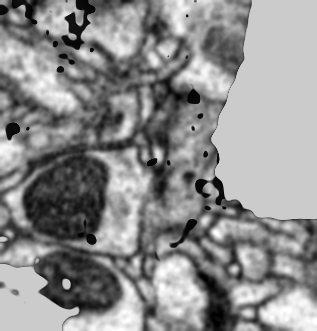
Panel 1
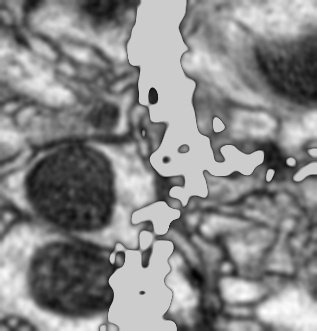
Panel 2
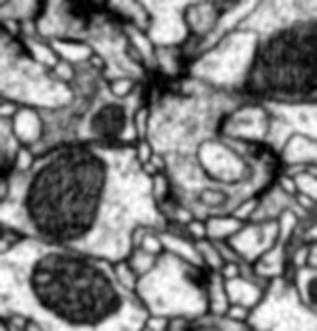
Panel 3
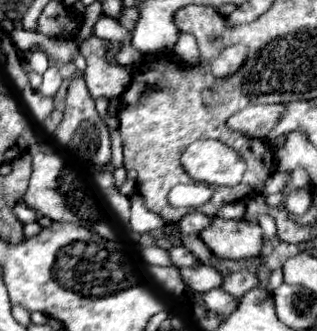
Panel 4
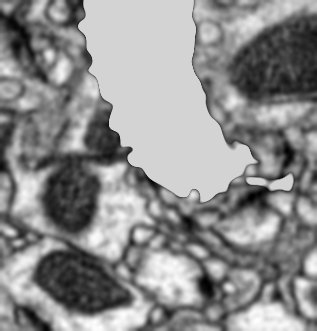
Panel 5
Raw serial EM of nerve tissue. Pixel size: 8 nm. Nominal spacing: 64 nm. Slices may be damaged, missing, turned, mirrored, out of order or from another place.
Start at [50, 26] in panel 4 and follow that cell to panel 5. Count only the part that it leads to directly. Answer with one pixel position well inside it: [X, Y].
[59, 12]

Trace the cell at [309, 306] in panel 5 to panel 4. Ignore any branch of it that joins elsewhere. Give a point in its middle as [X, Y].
[295, 307]

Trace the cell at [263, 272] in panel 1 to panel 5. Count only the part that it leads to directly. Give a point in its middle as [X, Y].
[246, 227]

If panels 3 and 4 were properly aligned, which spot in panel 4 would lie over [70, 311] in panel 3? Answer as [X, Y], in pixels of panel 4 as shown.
[91, 290]

